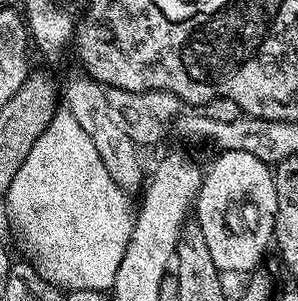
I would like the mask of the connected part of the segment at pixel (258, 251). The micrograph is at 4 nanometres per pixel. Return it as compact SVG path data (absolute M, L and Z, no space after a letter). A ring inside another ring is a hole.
M223 151L219 156L220 158L218 158L212 166L207 166L204 174L204 181L200 184L200 193L197 195L194 204L194 219L202 227L202 235L206 239L206 247L210 247L210 259L214 259L214 263L221 274L244 273L243 275L248 275L255 270L252 268L263 259L264 252L267 251L268 245L270 249L270 246L274 241L274 198L272 195L273 170L262 159L254 159L254 155L250 155L250 151Z

